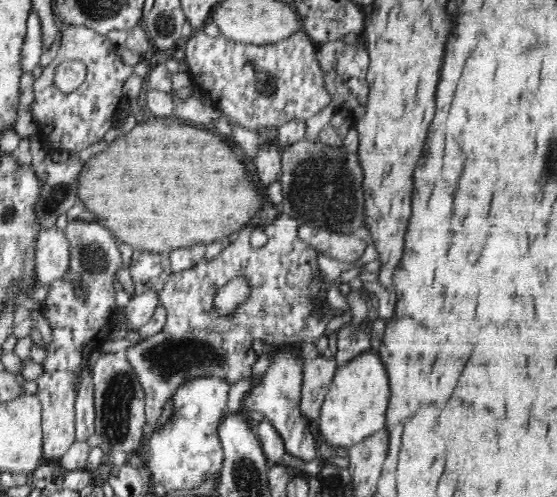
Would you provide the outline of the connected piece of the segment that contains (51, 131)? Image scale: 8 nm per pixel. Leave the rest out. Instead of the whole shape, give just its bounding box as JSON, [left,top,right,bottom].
[27,26,132,153]

